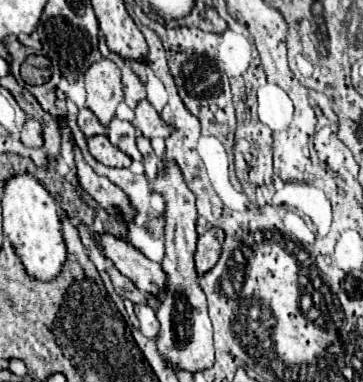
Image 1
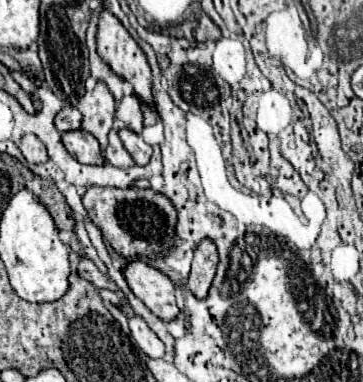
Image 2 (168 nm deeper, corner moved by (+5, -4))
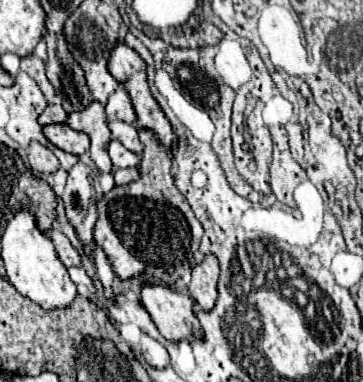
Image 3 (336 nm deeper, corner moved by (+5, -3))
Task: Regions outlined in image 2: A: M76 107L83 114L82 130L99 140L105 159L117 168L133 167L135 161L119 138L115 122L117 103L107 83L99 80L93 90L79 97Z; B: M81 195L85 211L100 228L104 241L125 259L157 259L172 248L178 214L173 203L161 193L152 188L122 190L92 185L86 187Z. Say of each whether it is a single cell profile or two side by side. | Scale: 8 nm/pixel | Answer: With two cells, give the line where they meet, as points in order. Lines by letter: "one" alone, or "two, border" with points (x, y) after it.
A: two, border (116, 125), (107, 134), (107, 143), (103, 152)
B: one

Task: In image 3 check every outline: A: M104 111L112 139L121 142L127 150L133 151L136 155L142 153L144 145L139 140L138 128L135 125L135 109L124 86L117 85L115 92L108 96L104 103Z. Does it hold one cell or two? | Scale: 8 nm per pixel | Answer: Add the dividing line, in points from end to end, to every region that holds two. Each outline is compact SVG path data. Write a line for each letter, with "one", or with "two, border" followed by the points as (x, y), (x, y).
A: two, border (108, 120), (119, 119), (134, 124)

